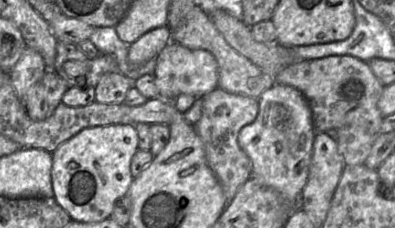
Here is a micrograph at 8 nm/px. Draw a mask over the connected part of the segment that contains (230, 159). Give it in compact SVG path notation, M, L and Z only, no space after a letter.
M221 87L198 98L202 99L202 113L193 127L202 140L207 163L221 184L228 205L239 188L252 176L251 160L240 147L238 134L243 126L256 119L259 111L258 99L231 93Z

